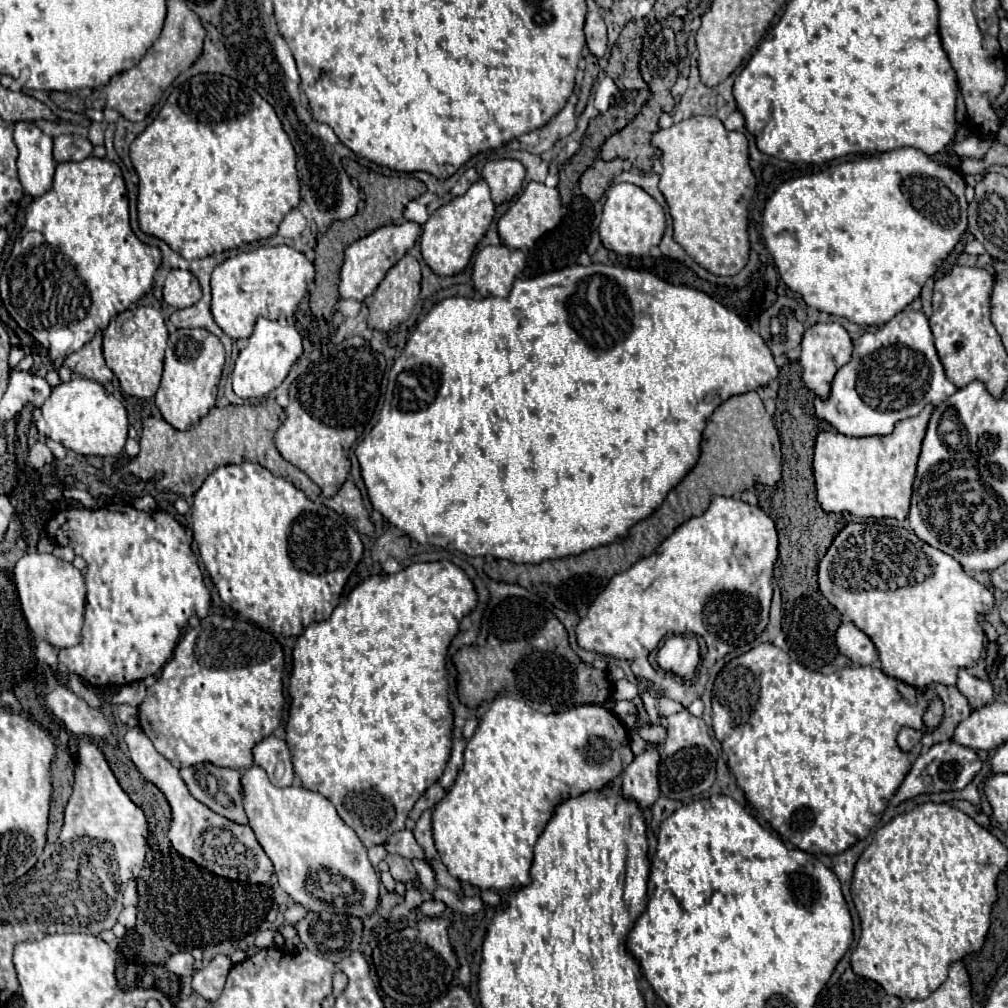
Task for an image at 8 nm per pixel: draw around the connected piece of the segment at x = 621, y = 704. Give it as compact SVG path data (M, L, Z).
M627 700L616 701L613 707L613 713L618 717L623 719L628 713L638 714L637 707Z

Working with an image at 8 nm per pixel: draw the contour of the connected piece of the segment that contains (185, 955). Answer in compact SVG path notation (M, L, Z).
M177 952L167 960L167 970L177 976L191 976L193 974L193 956L189 952Z

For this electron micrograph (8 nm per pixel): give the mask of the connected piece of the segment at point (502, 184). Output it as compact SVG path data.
M491 160L483 166L481 176L491 188L493 202L503 204L513 200L513 196L521 190L525 168L519 160Z

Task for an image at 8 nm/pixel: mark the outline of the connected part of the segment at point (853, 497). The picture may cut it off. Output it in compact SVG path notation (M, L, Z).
M933 404L925 406L917 416L897 422L887 436L849 438L839 432L819 432L815 442L815 484L817 500L825 512L849 512L861 518L897 518L905 520L909 514L911 488L921 452L921 442Z

